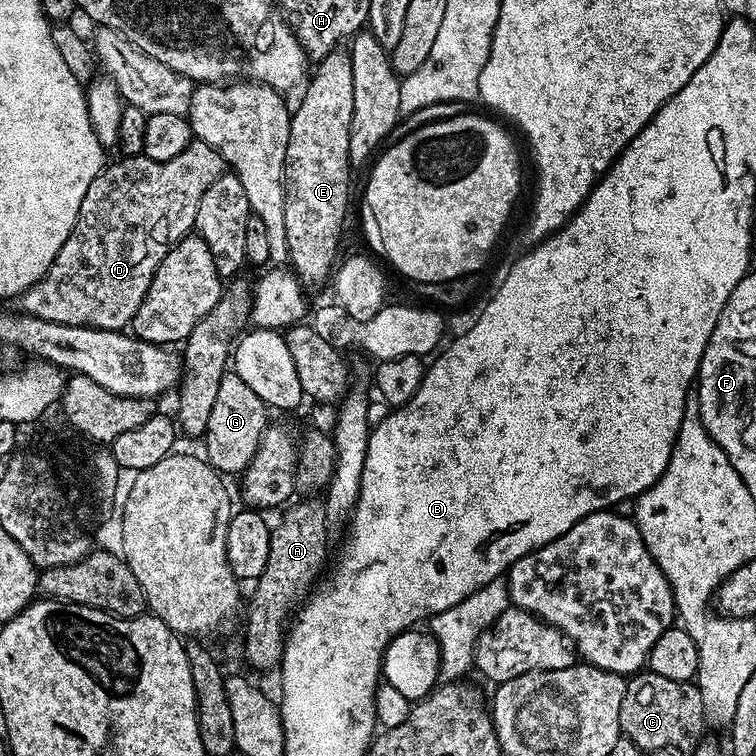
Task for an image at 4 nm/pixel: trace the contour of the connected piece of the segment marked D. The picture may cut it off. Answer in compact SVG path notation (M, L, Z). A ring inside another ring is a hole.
M193 139L192 144L186 146L186 150L182 150L182 154L178 154L178 158L170 158L170 162L154 162L142 154L139 156L124 156L119 159L114 161L113 164L111 161L96 175L94 182L90 182L90 190L86 190L86 198L82 198L82 206L78 210L78 218L74 222L74 230L68 235L66 242L62 242L62 250L58 250L50 270L41 280L34 282L34 286L30 286L18 298L18 304L24 307L21 309L27 315L37 316L46 322L58 322L59 324L82 326L83 328L101 328L111 332L127 329L132 323L134 314L138 314L138 306L142 306L142 302L150 290L150 282L154 278L162 258L166 258L166 254L170 254L172 247L183 236L189 235L195 229L198 202L202 202L202 194L206 194L206 190L210 190L210 185L220 176L225 175L226 172L226 165L220 155L213 148L208 148L206 142L197 139Z

